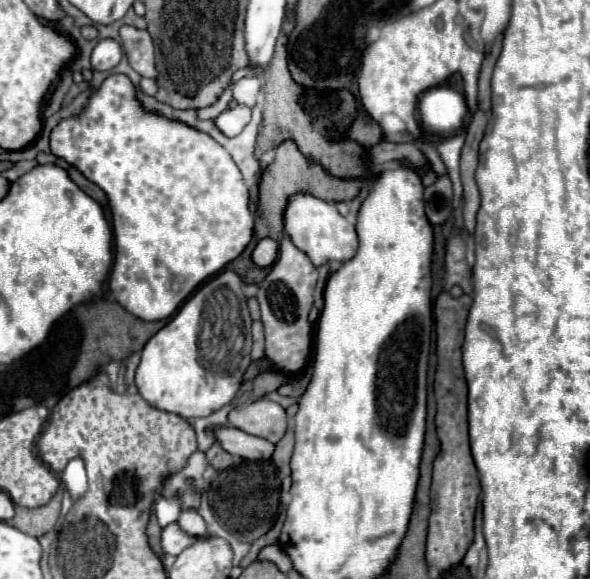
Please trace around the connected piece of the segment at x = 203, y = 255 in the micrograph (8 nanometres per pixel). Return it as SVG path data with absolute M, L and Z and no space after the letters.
M123 74L109 76L101 84L101 88L91 96L87 108L79 116L59 122L59 126L51 132L51 152L57 154L59 158L65 158L69 164L77 166L91 182L95 182L97 186L101 186L105 190L105 194L109 198L111 214L113 214L113 234L115 234L115 264L111 270L109 288L111 288L113 296L117 298L117 302L123 304L123 308L127 308L127 312L135 314L141 320L163 320L163 318L169 318L171 314L175 314L175 310L185 302L185 298L201 282L205 282L209 276L221 272L231 260L235 260L245 250L245 246L253 238L253 214L249 212L249 188L243 182L243 176L241 176L239 168L235 166L233 158L229 156L229 152L223 146L219 146L205 132L199 132L199 130L193 130L181 122L173 122L163 116L145 112L135 98L135 86Z

